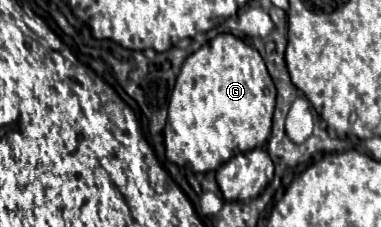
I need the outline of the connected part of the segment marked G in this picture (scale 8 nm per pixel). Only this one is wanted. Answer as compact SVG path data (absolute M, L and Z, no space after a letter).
M218 34L214 40L186 58L176 78L163 131L166 157L178 166L190 166L194 172L210 172L220 168L224 162L240 152L264 146L272 128L274 102L276 86L266 70L260 52L232 34Z

